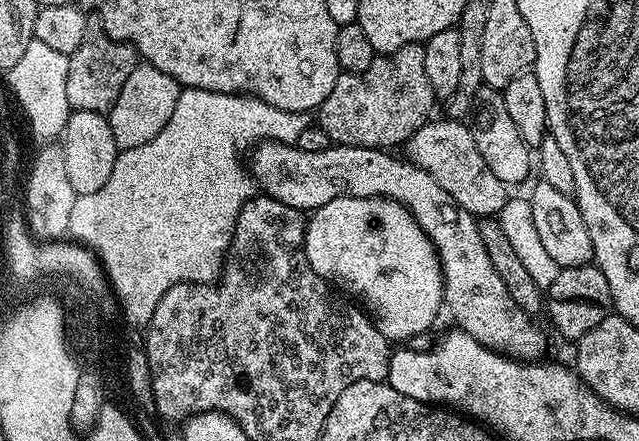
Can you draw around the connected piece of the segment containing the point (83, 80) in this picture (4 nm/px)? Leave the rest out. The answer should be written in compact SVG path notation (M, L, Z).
M98 26L91 27L87 31L84 42L76 46L76 50L69 59L67 96L71 109L96 111L103 114L109 113L117 102L121 87L140 63L140 57L135 52L133 44L128 44L125 40L113 40Z

